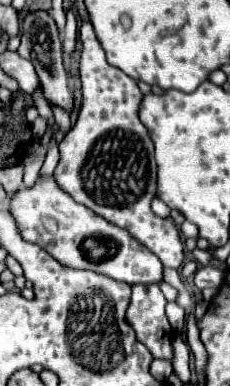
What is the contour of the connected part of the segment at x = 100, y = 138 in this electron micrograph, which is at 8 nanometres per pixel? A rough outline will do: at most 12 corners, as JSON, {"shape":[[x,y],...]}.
{"shape":[[81,21],[83,101],[53,179],[181,269],[151,211],[157,163],[143,93]]}

